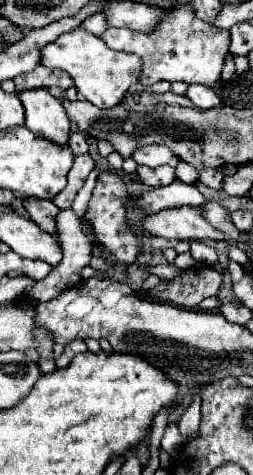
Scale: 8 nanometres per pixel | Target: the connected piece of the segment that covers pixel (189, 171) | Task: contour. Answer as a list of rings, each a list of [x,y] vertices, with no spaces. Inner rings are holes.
[[[179,161],[179,165],[177,165],[177,179],[179,179],[181,183],[193,185],[193,183],[197,181],[197,169],[195,169],[193,165],[185,163],[185,161]]]

